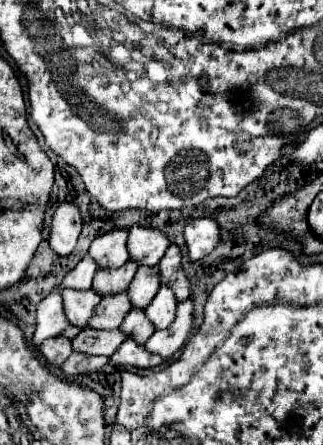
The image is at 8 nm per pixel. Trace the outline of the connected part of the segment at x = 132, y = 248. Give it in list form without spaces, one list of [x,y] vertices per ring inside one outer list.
[[[133,224],[129,230],[127,246],[129,246],[129,256],[133,260],[137,260],[139,264],[145,264],[145,266],[155,266],[163,258],[165,250],[169,246],[169,238],[161,230]]]

